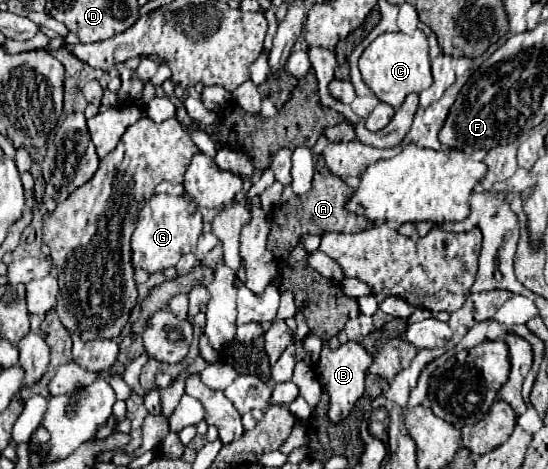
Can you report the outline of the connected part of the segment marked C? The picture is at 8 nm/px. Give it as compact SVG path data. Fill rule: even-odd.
M417 29L413 35L383 33L363 51L359 59L359 71L365 85L377 95L377 99L397 109L409 93L419 93L433 83L427 37L421 29Z

